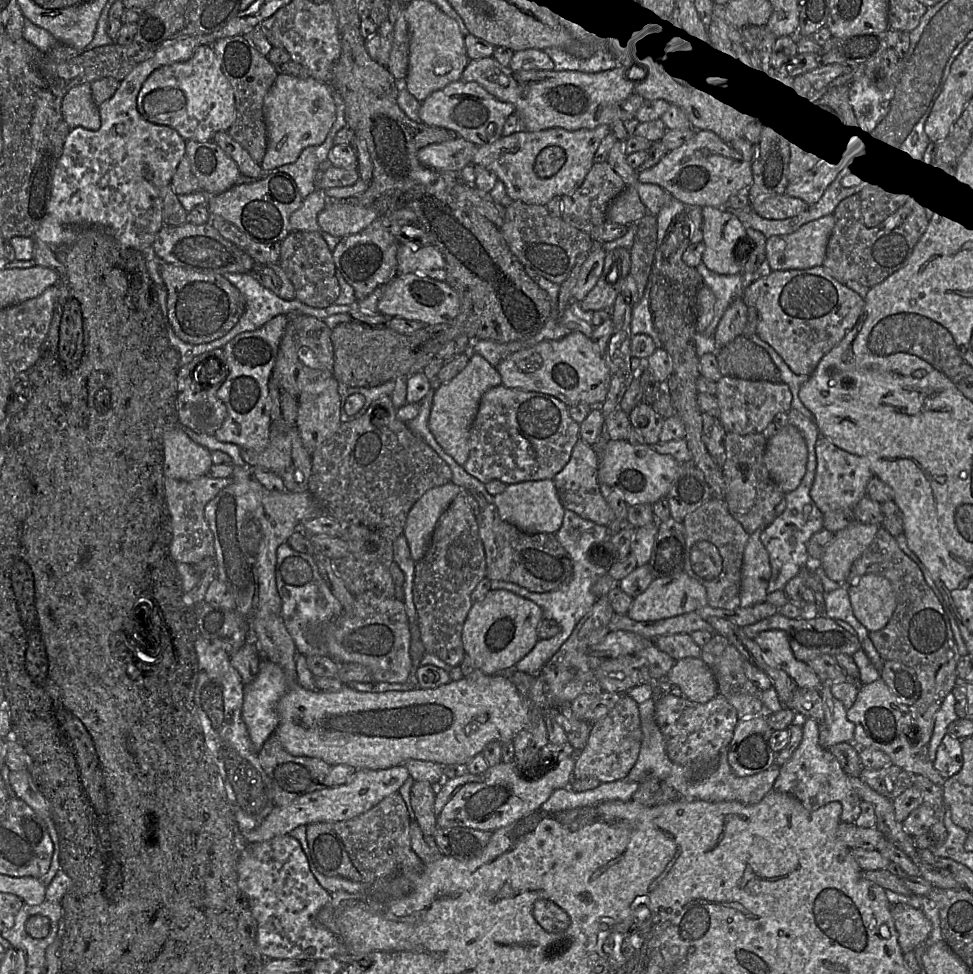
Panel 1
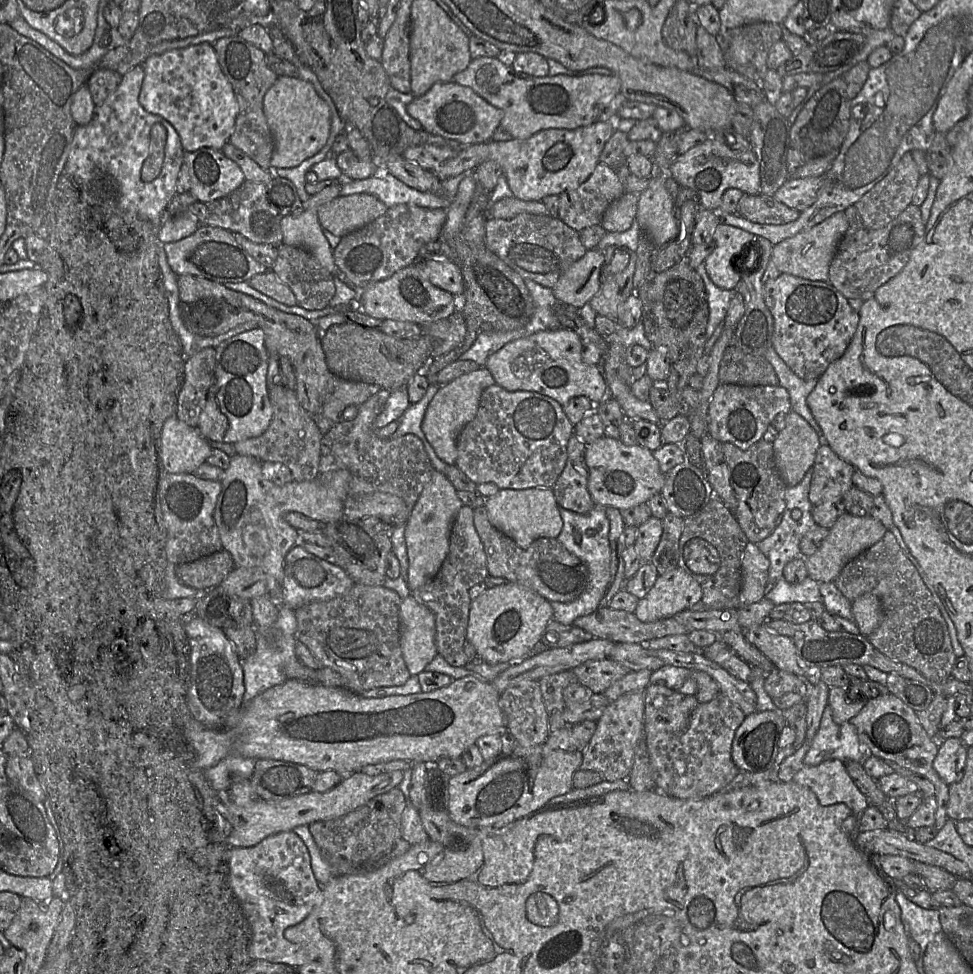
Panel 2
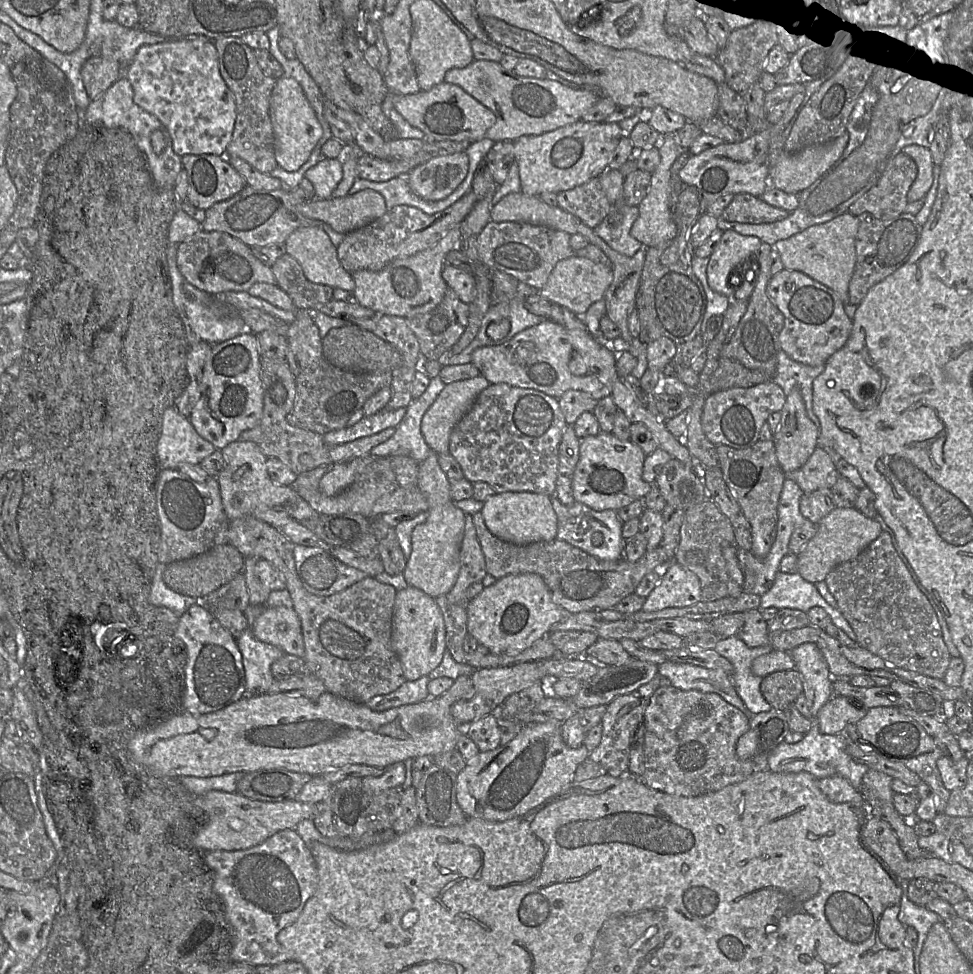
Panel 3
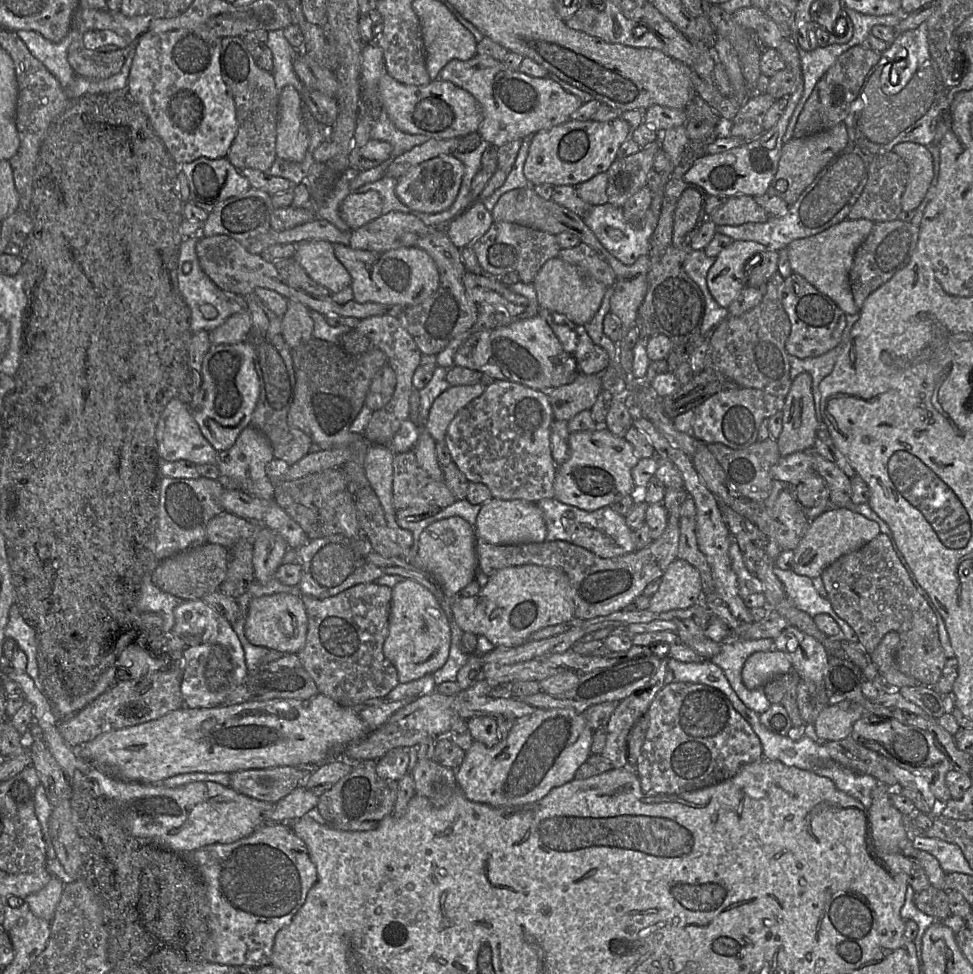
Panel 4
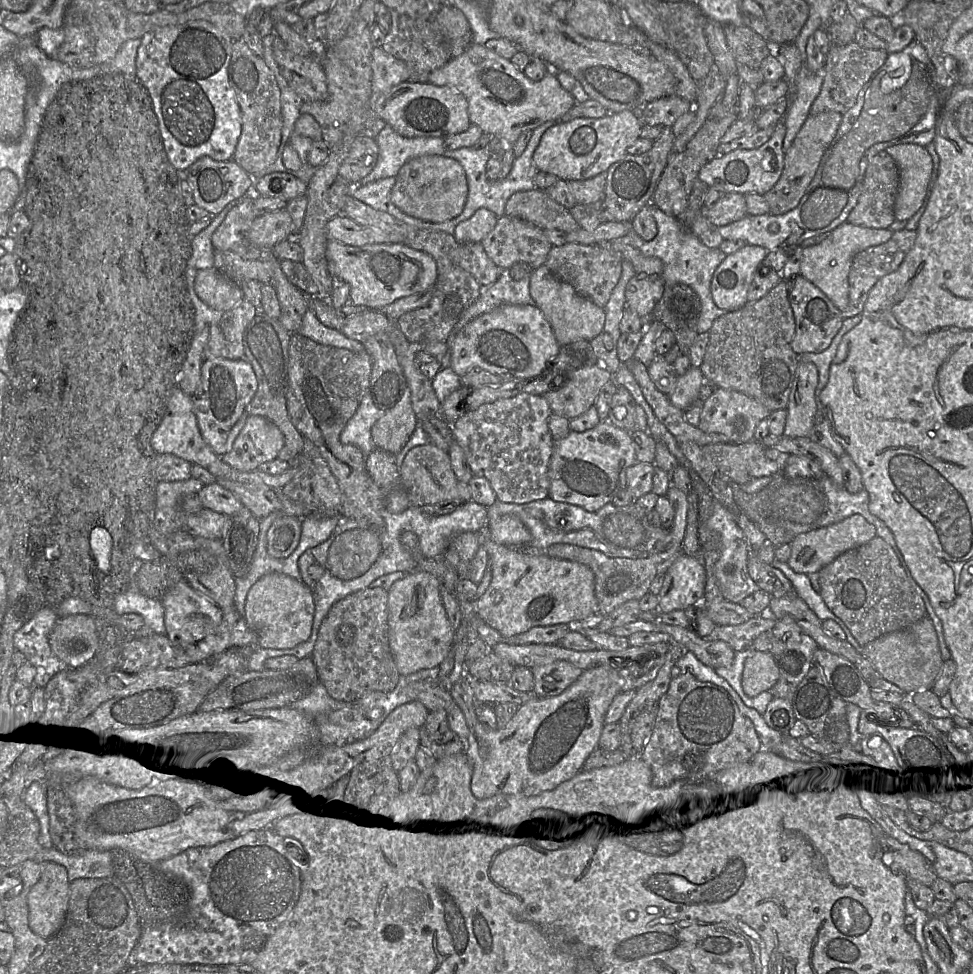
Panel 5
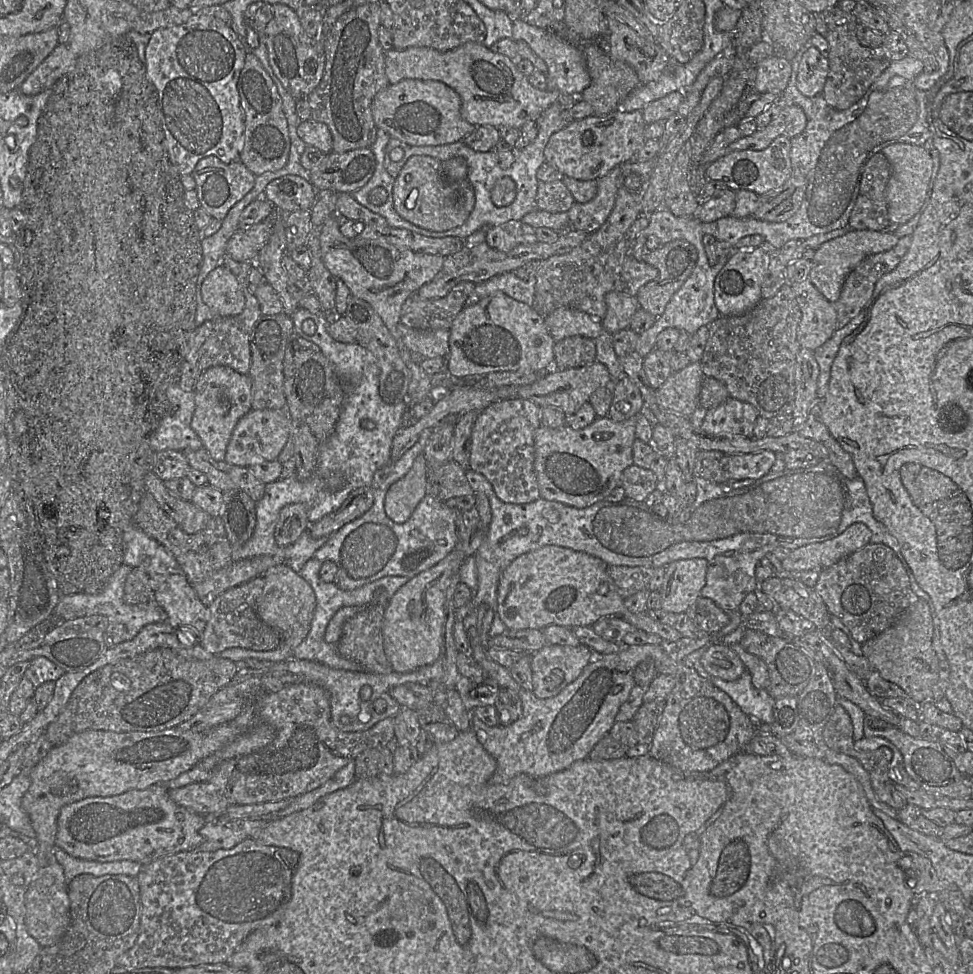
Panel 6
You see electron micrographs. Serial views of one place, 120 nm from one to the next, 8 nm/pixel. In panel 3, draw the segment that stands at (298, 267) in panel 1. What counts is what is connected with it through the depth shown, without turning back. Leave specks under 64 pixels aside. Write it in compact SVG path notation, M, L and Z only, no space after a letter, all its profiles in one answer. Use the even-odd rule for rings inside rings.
M285 253L271 266L277 285L292 299L296 310L308 310L332 299L333 288L309 281L299 262Z

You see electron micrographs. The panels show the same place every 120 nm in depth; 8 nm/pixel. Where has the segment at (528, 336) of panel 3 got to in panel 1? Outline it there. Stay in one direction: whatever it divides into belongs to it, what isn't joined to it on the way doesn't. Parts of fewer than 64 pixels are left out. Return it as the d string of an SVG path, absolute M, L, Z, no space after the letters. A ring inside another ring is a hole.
M579 331L559 340L544 340L530 348L516 351L502 360L496 369L504 386L548 394L568 407L580 402L599 407L606 399L610 387L610 370L604 354L601 354L591 338Z

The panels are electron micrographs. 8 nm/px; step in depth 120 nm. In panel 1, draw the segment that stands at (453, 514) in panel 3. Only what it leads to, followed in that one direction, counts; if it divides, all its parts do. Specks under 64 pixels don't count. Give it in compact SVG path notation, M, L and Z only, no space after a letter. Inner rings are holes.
M452 481L431 488L409 511L404 535L415 563L426 554L440 516L461 491L462 488Z

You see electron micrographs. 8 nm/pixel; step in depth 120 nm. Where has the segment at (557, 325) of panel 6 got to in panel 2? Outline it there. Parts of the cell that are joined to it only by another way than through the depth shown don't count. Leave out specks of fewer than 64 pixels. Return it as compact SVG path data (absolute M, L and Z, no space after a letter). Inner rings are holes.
M597 248L587 250L582 258L560 276L552 288L556 299L577 309L588 303L601 288L604 260L603 251Z

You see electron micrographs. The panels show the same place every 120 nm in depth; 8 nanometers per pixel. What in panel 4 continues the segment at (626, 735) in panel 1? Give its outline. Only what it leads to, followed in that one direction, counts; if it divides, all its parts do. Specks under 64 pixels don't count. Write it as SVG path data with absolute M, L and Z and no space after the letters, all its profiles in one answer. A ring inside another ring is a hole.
M662 659L656 674L649 680L649 682L646 683L646 685L642 688L632 693L630 696L621 700L612 713L606 725L607 740L601 755L612 763L613 768L619 769L628 767L629 733L639 718L647 713L649 706L655 698L656 694L665 686L664 680L668 670L668 660L669 659Z

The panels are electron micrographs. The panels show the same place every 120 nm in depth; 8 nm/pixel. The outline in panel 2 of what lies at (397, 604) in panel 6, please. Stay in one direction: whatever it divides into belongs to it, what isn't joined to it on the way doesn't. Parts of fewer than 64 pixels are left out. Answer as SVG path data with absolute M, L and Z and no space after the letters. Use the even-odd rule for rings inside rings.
M412 595L402 599L399 612L402 656L411 676L417 676L438 654L434 614Z

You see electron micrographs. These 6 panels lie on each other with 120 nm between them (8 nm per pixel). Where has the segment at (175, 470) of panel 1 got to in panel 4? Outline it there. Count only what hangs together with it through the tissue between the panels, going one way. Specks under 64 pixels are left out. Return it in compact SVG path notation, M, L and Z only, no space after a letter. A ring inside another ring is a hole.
M177 398L170 401L157 426L158 454L162 462L187 461L194 465L217 464L218 452L202 435L190 406Z

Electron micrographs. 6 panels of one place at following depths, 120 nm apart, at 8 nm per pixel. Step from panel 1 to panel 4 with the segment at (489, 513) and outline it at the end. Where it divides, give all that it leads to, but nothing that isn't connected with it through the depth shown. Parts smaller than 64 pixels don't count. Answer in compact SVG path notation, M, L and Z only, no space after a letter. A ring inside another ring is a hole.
M669 516L663 534L646 548L612 558L601 558L589 550L567 541L550 541L517 545L490 544L482 538L476 540L478 570L492 576L500 569L534 564L562 570L573 591L574 618L582 620L607 616L624 608L643 594L646 586L661 579L669 565L677 558L680 538L680 519Z

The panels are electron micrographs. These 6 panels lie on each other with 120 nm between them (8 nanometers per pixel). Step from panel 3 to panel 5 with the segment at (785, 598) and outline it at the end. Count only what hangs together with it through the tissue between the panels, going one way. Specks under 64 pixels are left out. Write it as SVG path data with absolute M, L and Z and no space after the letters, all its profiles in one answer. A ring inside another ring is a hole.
M776 558L771 565L773 565L774 568L780 570L790 580L798 597L801 598L809 606L809 608L821 621L827 619L835 621L844 631L846 640L859 653L861 652L861 646L853 637L844 622L827 607L821 595L813 589L807 574L794 572L787 563L780 562Z

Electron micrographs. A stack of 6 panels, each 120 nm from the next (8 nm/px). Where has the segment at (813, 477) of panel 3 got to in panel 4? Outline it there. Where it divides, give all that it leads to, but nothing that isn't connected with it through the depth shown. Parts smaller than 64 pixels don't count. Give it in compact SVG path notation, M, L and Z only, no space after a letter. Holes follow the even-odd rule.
M801 451L781 456L777 464L771 468L771 477L795 487L814 472L811 451Z

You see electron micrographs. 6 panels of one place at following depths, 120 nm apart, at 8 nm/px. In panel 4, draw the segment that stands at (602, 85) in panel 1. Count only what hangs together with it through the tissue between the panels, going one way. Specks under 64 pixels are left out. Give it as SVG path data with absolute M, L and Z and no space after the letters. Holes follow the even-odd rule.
M479 54L467 61L451 60L442 68L436 80L451 82L476 99L482 111L477 132L482 140L497 148L568 121L570 115L583 104L580 98L549 77L536 78L510 70L504 62Z

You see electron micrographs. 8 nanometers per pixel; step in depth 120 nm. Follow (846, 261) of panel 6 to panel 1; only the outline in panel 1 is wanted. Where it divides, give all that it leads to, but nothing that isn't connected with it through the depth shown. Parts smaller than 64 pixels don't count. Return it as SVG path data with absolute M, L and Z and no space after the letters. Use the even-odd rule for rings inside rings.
M833 214L803 225L792 234L772 236L766 243L766 261L772 271L823 266L834 228Z

